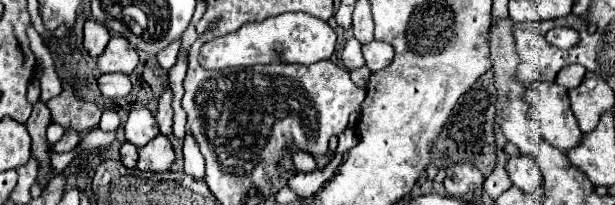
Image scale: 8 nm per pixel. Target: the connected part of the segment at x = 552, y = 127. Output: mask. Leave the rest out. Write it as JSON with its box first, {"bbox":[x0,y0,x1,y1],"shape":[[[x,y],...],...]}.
{"bbox":[526,82,584,152],"shape":[[[534,82],[526,92],[532,104],[530,118],[538,122],[542,138],[562,152],[576,148],[584,138],[570,110],[566,92],[568,90],[556,82]]]}

